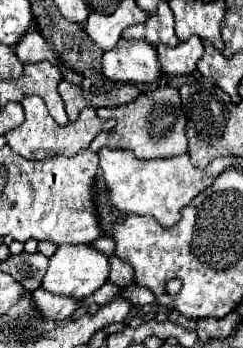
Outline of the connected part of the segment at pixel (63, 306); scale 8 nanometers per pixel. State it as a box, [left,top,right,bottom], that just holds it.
[31,288,77,320]

